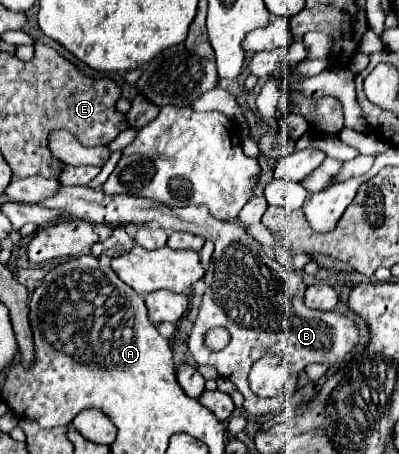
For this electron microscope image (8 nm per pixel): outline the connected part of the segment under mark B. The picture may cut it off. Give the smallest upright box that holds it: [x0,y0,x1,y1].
[42,187,358,417]

